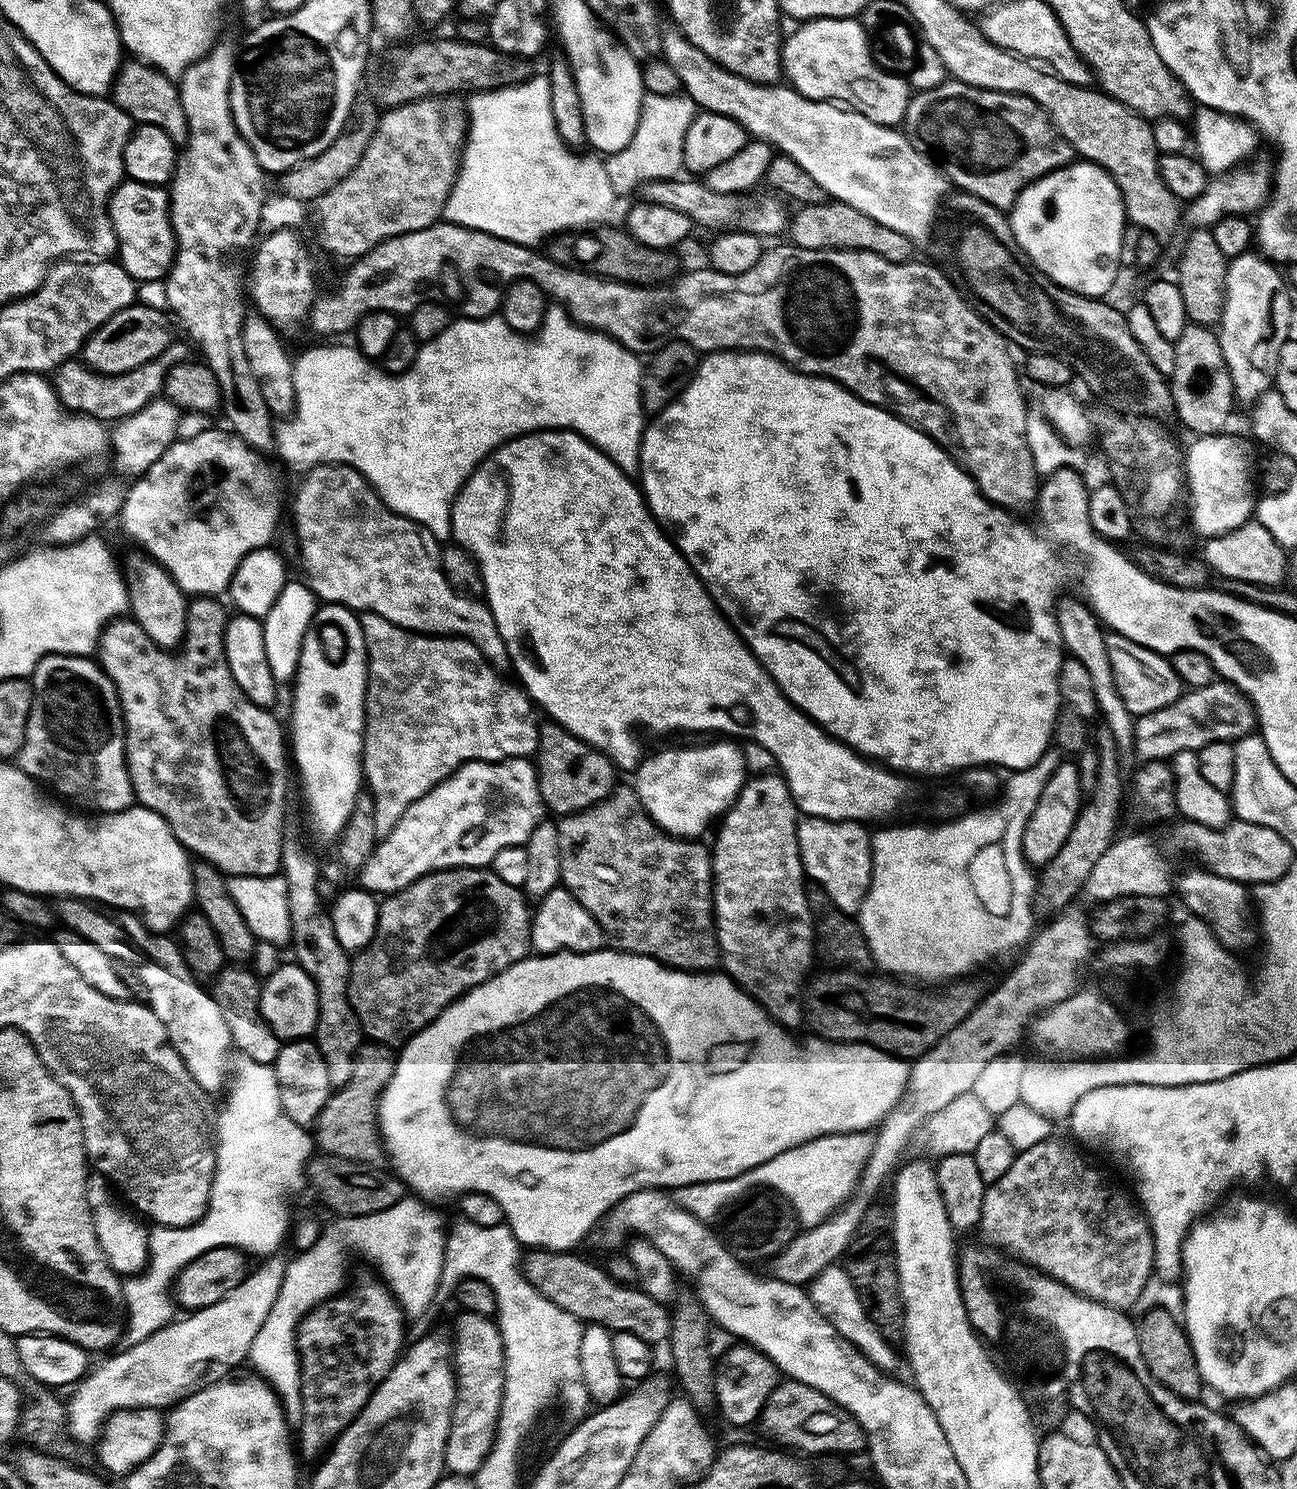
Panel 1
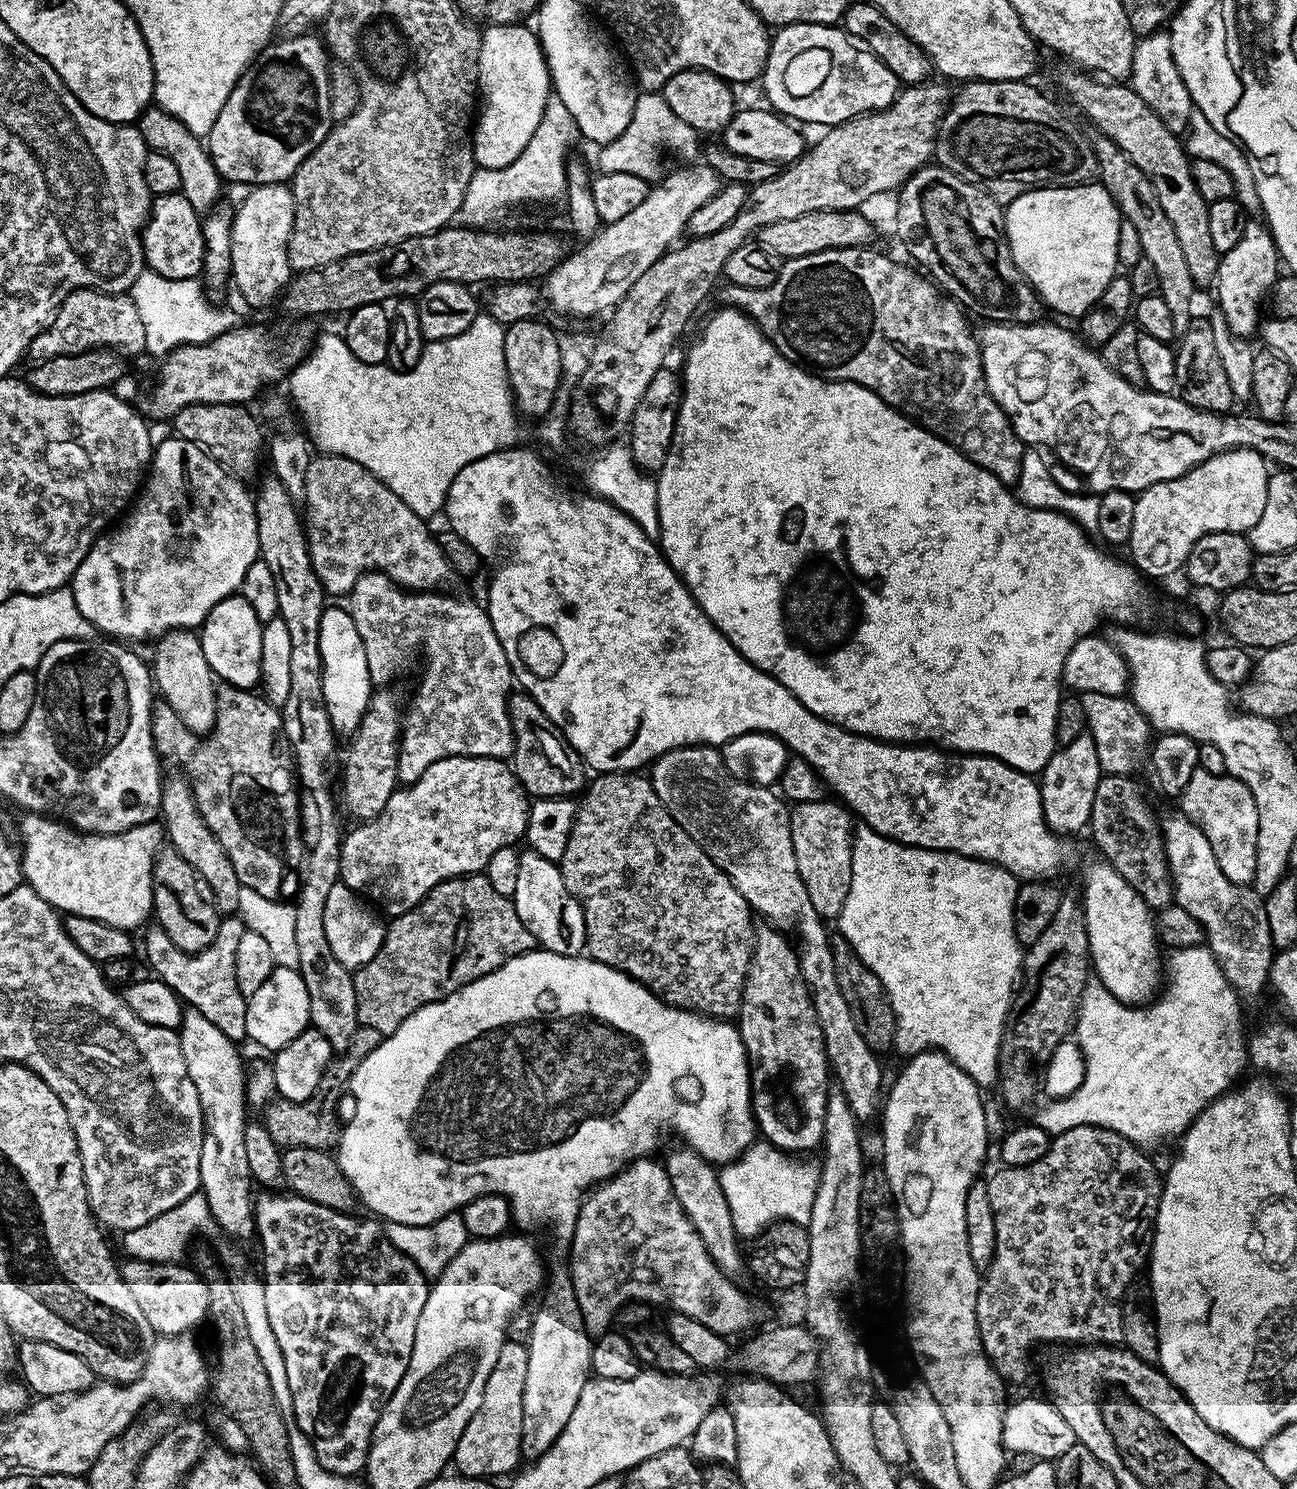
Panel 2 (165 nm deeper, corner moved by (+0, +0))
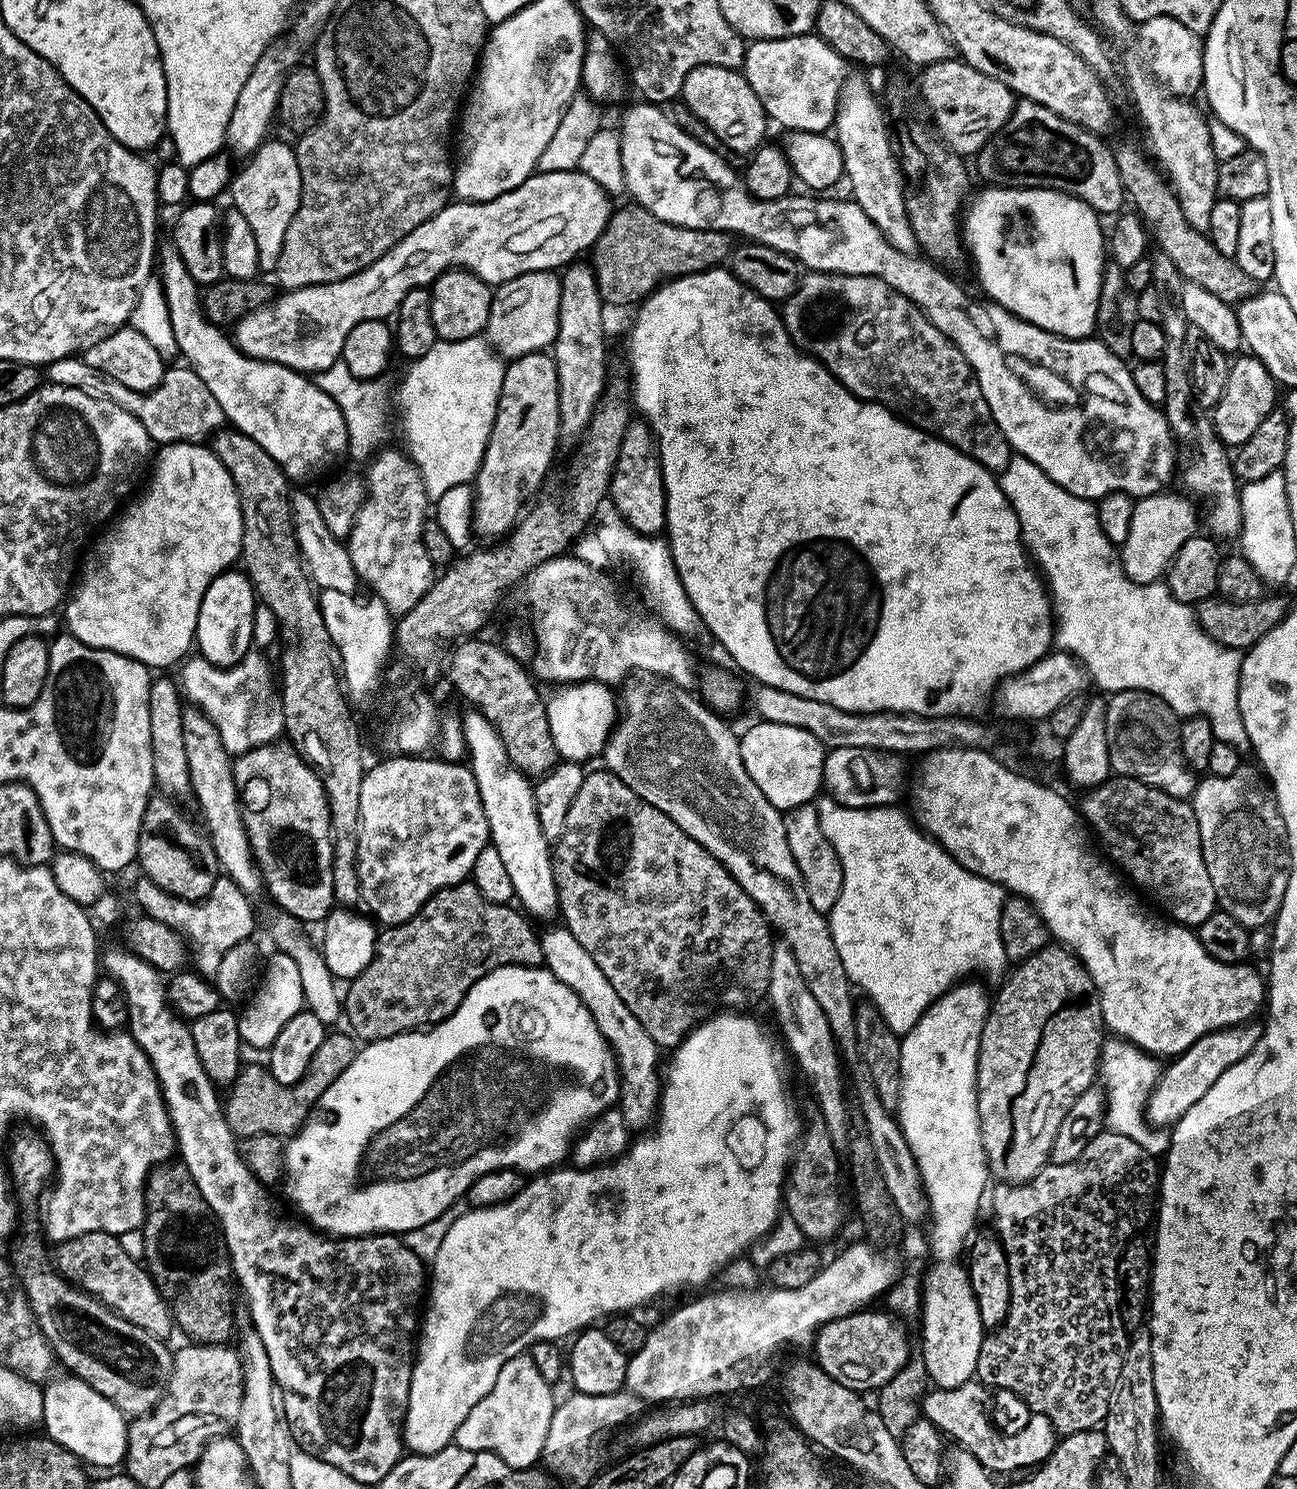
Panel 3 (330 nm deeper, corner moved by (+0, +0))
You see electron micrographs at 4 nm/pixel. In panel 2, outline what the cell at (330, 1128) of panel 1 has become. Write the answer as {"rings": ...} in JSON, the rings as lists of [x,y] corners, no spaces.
{"rings":[[[363,1026],[357,1027],[354,1038],[350,1038],[350,1046],[347,1052],[339,1057],[340,1068],[344,1071],[344,1076],[340,1072],[335,1072],[335,1067],[330,1066],[324,1071],[324,1077],[318,1086],[318,1090],[308,1100],[299,1104],[293,1100],[276,1098],[263,1109],[265,1112],[262,1116],[262,1123],[279,1149],[314,1147],[332,1150],[337,1147],[342,1124],[341,1121],[336,1121],[336,1095],[339,1094],[343,1084],[345,1087],[345,1074],[352,1073],[364,1061],[366,1054],[370,1054],[380,1045],[381,1039],[382,1034],[378,1030],[370,1030]]]}

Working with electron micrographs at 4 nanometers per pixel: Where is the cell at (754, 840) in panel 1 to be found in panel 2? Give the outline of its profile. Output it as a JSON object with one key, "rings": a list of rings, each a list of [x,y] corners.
{"rings":[[[764,926],[768,928],[757,927],[755,929],[756,942],[752,946],[752,962],[748,967],[748,980],[744,984],[744,993],[742,994],[742,1002],[738,1013],[738,1027],[740,1029],[740,1040],[744,1044],[744,1049],[748,1052],[750,1061],[750,1079],[752,1081],[752,1115],[756,1122],[759,1135],[765,1141],[773,1144],[776,1148],[780,1148],[784,1153],[789,1154],[808,1154],[811,1148],[819,1149],[824,1142],[824,1119],[826,1118],[826,1106],[828,1105],[828,1093],[830,1085],[830,1065],[828,1063],[828,1055],[826,1054],[826,1046],[822,1038],[822,1026],[818,1022],[818,1014],[814,1010],[814,1002],[810,990],[804,981],[804,975],[800,969],[800,953],[797,945],[791,939],[787,940],[785,933],[775,926]]]}

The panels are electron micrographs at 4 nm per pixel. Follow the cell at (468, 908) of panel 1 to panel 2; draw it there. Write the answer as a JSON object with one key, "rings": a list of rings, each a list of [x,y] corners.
{"rings":[[[473,874],[443,880],[428,891],[419,904],[387,921],[378,954],[355,969],[352,981],[358,1006],[358,1025],[378,1030],[381,1034],[391,1034],[402,1026],[402,1022],[406,1022],[406,1018],[410,1018],[410,1014],[414,1014],[414,1010],[446,999],[460,991],[462,986],[498,970],[510,962],[510,958],[526,954],[536,947],[534,934],[530,934],[522,918],[518,918],[515,903],[509,897],[498,894],[498,890],[490,886],[487,875]]]}

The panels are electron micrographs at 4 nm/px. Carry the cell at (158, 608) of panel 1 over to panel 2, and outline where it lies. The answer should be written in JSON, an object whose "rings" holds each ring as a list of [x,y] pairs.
{"rings":[[[176,628],[155,641],[156,653],[150,659],[150,671],[154,688],[162,695],[163,703],[170,705],[174,714],[191,732],[207,734],[211,732],[216,721],[216,690],[212,684],[214,673],[202,654],[202,642],[195,631]]]}

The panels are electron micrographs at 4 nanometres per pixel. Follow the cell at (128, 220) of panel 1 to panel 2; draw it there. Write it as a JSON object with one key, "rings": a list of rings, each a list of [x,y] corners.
{"rings":[[[179,192],[169,196],[157,196],[153,199],[152,210],[148,214],[148,223],[144,225],[142,233],[144,241],[144,263],[151,271],[162,278],[171,280],[195,280],[204,270],[204,226],[201,213],[186,202],[186,198]]]}

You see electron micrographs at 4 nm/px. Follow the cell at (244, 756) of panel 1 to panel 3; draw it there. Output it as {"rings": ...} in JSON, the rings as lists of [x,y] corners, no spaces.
{"rings":[[[273,742],[263,744],[257,748],[252,748],[249,752],[244,752],[241,756],[235,757],[232,765],[232,773],[236,779],[236,789],[240,794],[240,808],[244,811],[244,825],[248,831],[248,841],[252,847],[252,856],[256,859],[262,873],[262,882],[266,887],[266,892],[272,895],[273,900],[280,908],[281,913],[293,916],[298,922],[304,920],[316,920],[323,922],[332,912],[336,899],[334,898],[334,846],[332,845],[332,818],[330,816],[330,806],[326,798],[326,790],[322,786],[320,776],[310,765],[304,762],[304,757],[292,747],[288,742]]]}

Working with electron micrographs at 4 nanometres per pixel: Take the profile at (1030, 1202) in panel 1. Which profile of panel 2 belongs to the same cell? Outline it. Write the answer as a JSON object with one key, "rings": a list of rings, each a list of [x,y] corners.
{"rings":[[[1083,1124],[1082,1126],[1074,1126],[1065,1132],[1058,1132],[1052,1136],[1052,1145],[1046,1150],[1046,1154],[1042,1154],[1042,1158],[1038,1158],[1038,1162],[1030,1162],[1030,1166],[1018,1166],[1017,1168],[997,1167],[997,1172],[992,1177],[987,1177],[986,1183],[990,1190],[990,1210],[994,1214],[994,1234],[996,1241],[994,1242],[994,1258],[990,1262],[990,1266],[983,1273],[980,1281],[980,1292],[976,1296],[976,1329],[980,1335],[980,1344],[984,1348],[984,1353],[988,1356],[988,1361],[992,1363],[992,1368],[1000,1375],[1001,1380],[1009,1385],[1020,1384],[1028,1376],[1028,1371],[1032,1368],[1032,1360],[1028,1357],[1028,1351],[1036,1348],[1039,1344],[1056,1344],[1061,1340],[1062,1343],[1068,1344],[1064,1346],[1120,1346],[1124,1342],[1124,1309],[1122,1305],[1125,1303],[1126,1297],[1137,1279],[1136,1276],[1140,1271],[1145,1271],[1146,1265],[1150,1260],[1152,1251],[1152,1234],[1156,1226],[1156,1215],[1158,1214],[1158,1206],[1160,1205],[1160,1189],[1162,1187],[1162,1172],[1152,1165],[1152,1160],[1147,1156],[1145,1149],[1141,1145],[1133,1144],[1131,1140],[1127,1140],[1122,1134],[1118,1134],[1109,1128],[1100,1128],[1097,1124]]]}

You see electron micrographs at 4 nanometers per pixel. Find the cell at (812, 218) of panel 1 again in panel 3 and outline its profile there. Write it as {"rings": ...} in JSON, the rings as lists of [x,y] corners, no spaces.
{"rings":[[[628,202],[625,208],[617,207],[613,211],[605,229],[596,244],[590,249],[590,263],[596,275],[596,285],[600,291],[600,298],[605,305],[632,304],[636,306],[644,297],[655,292],[665,280],[675,280],[678,276],[689,276],[695,272],[704,272],[708,268],[723,265],[730,256],[729,233],[718,230],[698,230],[666,222],[640,204]]]}

